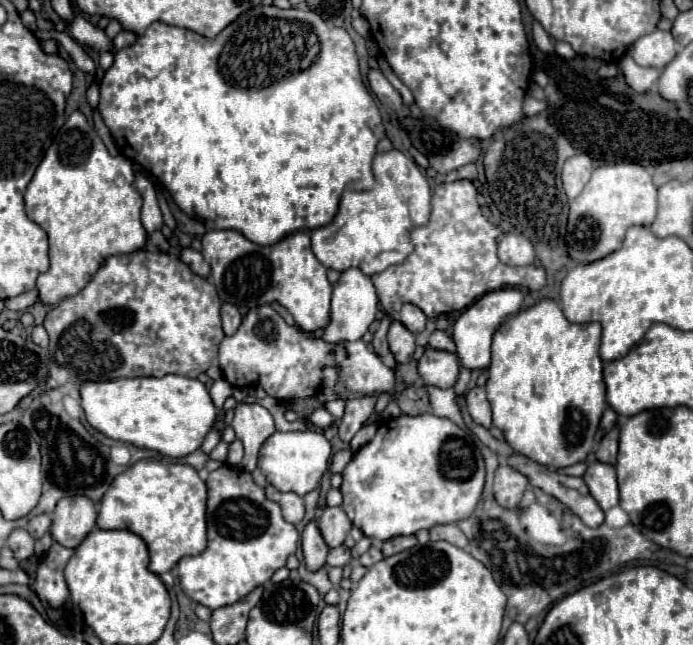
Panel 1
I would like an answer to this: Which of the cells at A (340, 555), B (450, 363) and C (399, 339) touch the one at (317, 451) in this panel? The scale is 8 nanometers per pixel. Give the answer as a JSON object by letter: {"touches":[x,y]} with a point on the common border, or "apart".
{"A":"apart","B":"apart","C":"apart"}

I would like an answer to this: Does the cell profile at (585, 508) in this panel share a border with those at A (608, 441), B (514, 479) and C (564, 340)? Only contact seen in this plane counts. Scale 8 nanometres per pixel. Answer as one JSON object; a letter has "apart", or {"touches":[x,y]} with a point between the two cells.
{"A":"apart","B":{"touches":[521,471]},"C":{"touches":[531,460]}}

